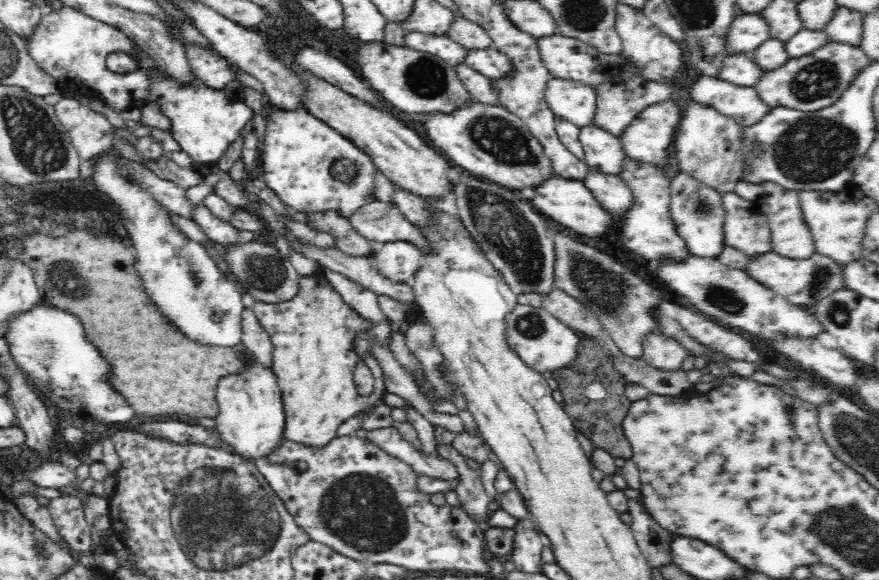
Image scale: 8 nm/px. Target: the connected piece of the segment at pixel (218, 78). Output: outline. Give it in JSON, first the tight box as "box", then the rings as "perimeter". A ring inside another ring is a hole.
{"box":[188,44,236,92],"perimeter":[[[194,44],[194,48],[188,50],[188,55],[192,70],[197,76],[197,79],[208,90],[214,92],[223,92],[226,82],[236,78],[234,73],[228,68],[232,68],[232,64],[226,59],[218,62],[216,56],[210,54],[207,50],[199,48]]]}

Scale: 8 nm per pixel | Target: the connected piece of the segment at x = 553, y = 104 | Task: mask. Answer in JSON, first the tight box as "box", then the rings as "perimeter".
{"box":[545,78,598,128],"perimeter":[[[554,78],[546,86],[545,99],[556,116],[566,118],[580,128],[594,125],[598,91],[592,85]]]}

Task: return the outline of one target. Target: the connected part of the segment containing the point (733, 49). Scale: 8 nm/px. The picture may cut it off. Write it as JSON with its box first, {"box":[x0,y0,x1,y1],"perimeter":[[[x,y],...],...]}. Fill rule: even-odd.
{"box":[729,13,772,54],"perimeter":[[[745,13],[734,19],[729,34],[729,54],[753,51],[772,39],[772,29],[760,13]]]}

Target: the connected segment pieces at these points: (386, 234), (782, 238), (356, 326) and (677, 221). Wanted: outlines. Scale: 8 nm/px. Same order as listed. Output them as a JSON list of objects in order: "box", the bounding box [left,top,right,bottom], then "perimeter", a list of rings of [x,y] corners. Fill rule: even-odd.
[{"box":[347,201,420,245],"perimeter":[[[370,201],[347,218],[358,234],[375,245],[398,240],[416,245],[420,240],[413,223],[392,202]]]},{"box":[758,183,816,258],"perimeter":[[[762,183],[763,192],[758,199],[761,213],[766,216],[771,226],[771,242],[774,252],[790,258],[806,258],[816,253],[814,238],[810,228],[804,222],[802,208],[796,191],[785,190],[783,187],[773,183]]]},{"box":[250,270,386,445],"perimeter":[[[317,270],[314,274],[299,275],[298,290],[292,299],[279,304],[256,301],[250,310],[256,323],[268,334],[274,345],[271,372],[281,390],[281,399],[286,413],[287,439],[310,443],[310,445],[325,445],[334,437],[335,430],[341,423],[346,423],[350,418],[381,403],[381,397],[386,394],[386,376],[384,376],[382,363],[378,361],[373,350],[358,350],[358,345],[373,345],[374,333],[372,332],[376,324],[372,320],[362,318],[328,282],[323,271]],[[358,360],[362,360],[370,368],[374,377],[373,390],[367,396],[358,393],[352,380]]]},{"box":[670,173,727,260],"perimeter":[[[680,173],[671,181],[670,211],[677,232],[687,243],[688,249],[700,258],[716,260],[727,248],[724,222],[726,210],[723,194],[715,188],[697,182],[688,174]]]}]

